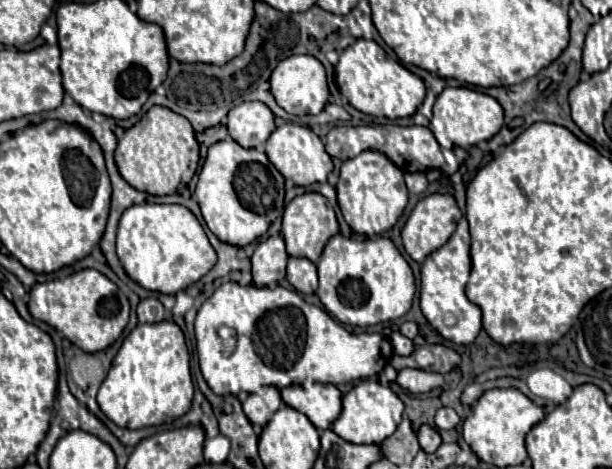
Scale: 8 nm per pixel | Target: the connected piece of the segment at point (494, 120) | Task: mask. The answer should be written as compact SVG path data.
M445 87L433 105L433 116L429 129L433 132L440 146L452 148L456 145L463 147L463 149L469 149L473 145L477 145L479 141L491 139L501 129L501 125L503 125L503 107L495 99L491 99L485 93L477 93L475 89L469 89L469 87Z

